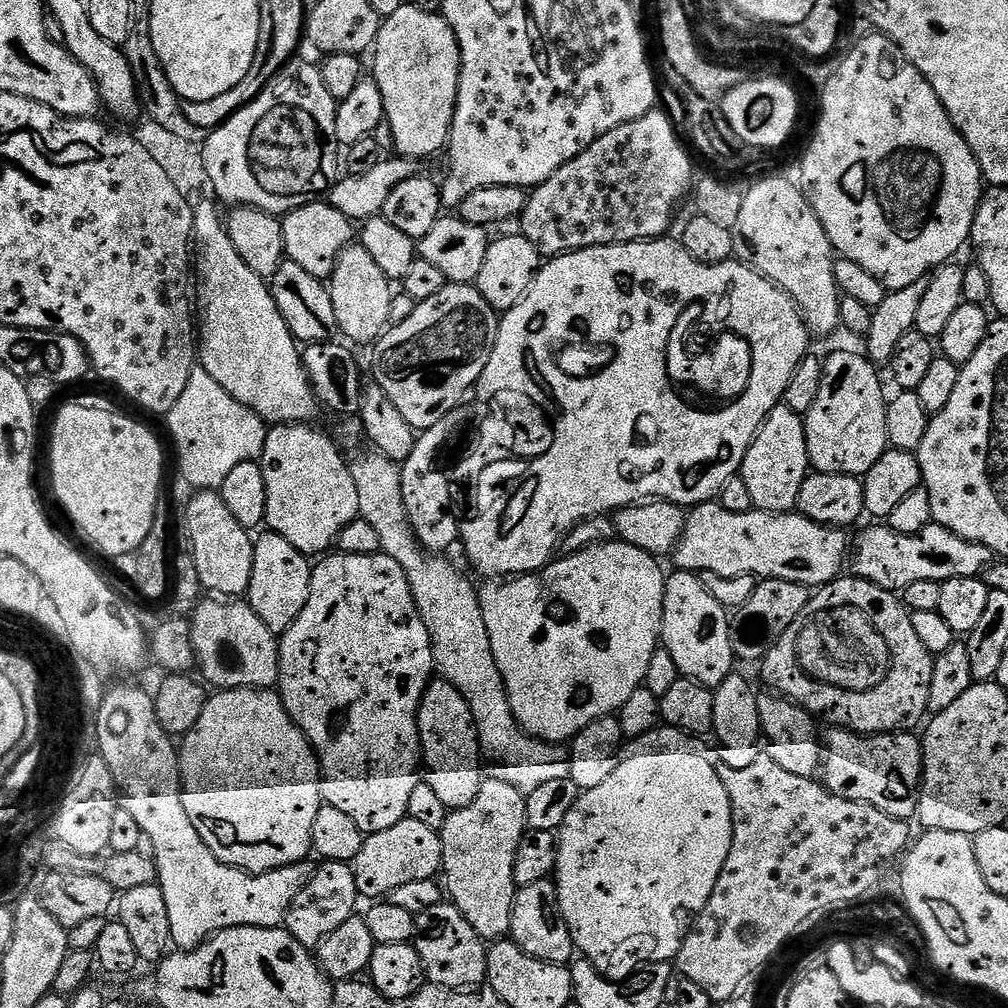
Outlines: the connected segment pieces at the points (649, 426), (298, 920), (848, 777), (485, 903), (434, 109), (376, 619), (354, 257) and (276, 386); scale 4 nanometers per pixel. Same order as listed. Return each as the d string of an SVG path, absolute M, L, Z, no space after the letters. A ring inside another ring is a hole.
M657 238L655 240L635 240L629 244L607 244L606 246L598 246L597 248L579 248L576 252L565 252L563 256L553 256L541 267L536 273L534 282L530 286L530 290L525 294L509 312L500 316L500 325L498 326L498 334L494 342L494 350L490 350L490 362L486 362L486 370L484 371L484 379L482 388L485 393L493 392L495 389L505 386L522 386L523 388L533 388L537 390L547 390L549 394L555 394L556 400L560 400L560 408L564 408L564 420L560 420L560 440L548 444L548 452L543 460L533 468L531 473L527 475L527 481L514 490L507 499L500 500L499 503L486 510L485 512L477 512L471 517L472 521L468 525L461 527L458 532L459 539L464 540L464 552L468 555L468 560L481 572L484 576L500 576L496 578L515 578L518 576L527 576L529 572L541 571L547 564L551 564L557 555L560 542L565 534L574 526L578 526L578 522L588 520L591 516L603 516L605 514L615 513L617 508L629 508L632 504L647 502L653 498L657 500L668 500L672 504L681 506L695 506L697 504L706 504L715 501L719 497L722 486L726 486L726 482L730 482L732 476L737 475L740 471L740 463L746 458L746 450L752 444L752 439L756 437L756 432L763 424L764 419L770 414L770 410L774 410L777 404L784 399L784 391L786 386L790 386L790 378L794 374L794 370L802 362L802 358L809 355L808 340L810 341L810 333L804 318L800 314L800 309L781 288L777 288L771 280L767 280L765 276L761 276L759 272L748 267L747 264L733 258L724 264L703 264L698 262L687 250L684 245L675 239ZM555 340L616 340L616 345L620 347L620 360L616 360L616 364L612 364L612 372L604 372L604 376L600 376L600 380L584 380L584 384L580 384L577 380L568 380L568 376L560 376L560 372L556 372L556 368L552 368L552 360L550 359L550 349Z
M325 860L319 866L321 868L313 871L310 882L306 882L306 890L294 898L284 919L290 935L309 950L319 949L324 939L334 934L334 930L338 930L338 926L357 911L358 893L353 865L342 860Z
M839 726L833 727L831 730L833 732L829 734L828 744L826 740L826 747L823 749L822 752L822 783L824 787L827 788L829 792L833 792L833 794L835 794L836 796L841 796L842 798L850 798L851 800L865 800L867 804L873 804L874 807L876 807L878 810L882 810L883 812L885 812L886 814L890 814L894 818L898 818L899 820L903 820L905 822L911 821L911 819L916 816L916 808L920 804L920 781L924 779L924 749L922 747L921 741L917 739L917 737L915 740L915 738L912 737L910 733L908 733L911 731L908 730L900 730L897 731L895 734L857 734L849 729L842 728Z
M485 779L475 798L466 806L451 809L443 828L439 829L444 851L442 877L444 876L447 895L448 892L452 895L451 903L485 942L503 941L510 933L510 914L517 890L514 882L514 858L530 824L528 810L525 793L520 793L510 781Z
M406 2L394 10L392 16L383 17L371 56L370 76L375 80L378 90L382 90L386 128L392 131L392 140L400 151L397 153L417 162L423 161L423 156L443 153L448 143L450 126L454 122L460 81L460 47L450 22L439 11L418 8L415 3Z
M379 551L374 554L328 554L324 560L312 569L312 581L310 582L310 594L306 598L306 606L302 606L302 614L294 618L294 622L279 637L280 646L280 682L278 695L284 704L284 708L290 714L290 718L303 731L305 738L312 745L312 750L320 762L323 783L326 792L330 795L331 803L336 804L366 834L381 832L390 826L394 826L400 820L408 816L410 806L410 790L418 783L416 776L416 764L421 763L420 731L416 715L420 709L420 700L424 696L430 681L434 676L434 661L432 658L432 643L426 622L414 602L414 594L410 590L410 582L406 578L406 570L402 570L400 563L390 558L386 553Z
M349 246L338 258L336 269L330 277L330 291L334 302L334 318L339 335L345 341L371 345L389 326L393 285L378 270L374 258L359 246Z
M209 198L199 205L195 205L192 217L194 218L194 226L192 227L192 238L194 241L194 276L200 281L194 284L194 304L198 309L198 364L204 368L211 378L214 378L223 390L226 390L240 403L244 403L250 410L254 411L267 422L269 425L278 424L302 424L312 422L316 416L316 408L318 409L318 401L316 394L312 390L312 384L308 380L308 371L304 369L304 358L301 349L298 347L298 341L292 335L291 330L286 326L286 322L282 318L282 314L278 310L278 306L272 297L272 289L266 283L265 277L254 274L254 270L250 270L250 266L246 266L246 262L242 262L242 254L238 254L238 250L234 250L234 242L230 242L230 234L225 217L220 216L217 201Z

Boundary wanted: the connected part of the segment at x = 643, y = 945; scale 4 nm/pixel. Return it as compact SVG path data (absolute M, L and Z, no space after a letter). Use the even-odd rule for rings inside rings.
M657 726L644 736L637 736L631 741L628 756L621 755L611 765L609 771L595 781L593 788L579 793L576 801L570 806L569 813L558 830L558 862L554 873L554 883L558 894L560 916L572 935L572 942L577 953L580 952L593 964L600 974L612 972L616 962L632 960L638 964L648 964L653 960L656 964L664 964L675 959L680 952L680 945L688 935L694 917L701 912L714 894L714 886L718 882L718 874L722 874L722 866L726 866L726 858L732 845L732 803L725 777L716 769L710 753L704 749L705 741L677 728Z

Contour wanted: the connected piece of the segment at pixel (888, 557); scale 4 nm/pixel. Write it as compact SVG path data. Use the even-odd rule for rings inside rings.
M938 523L927 524L918 534L898 534L893 528L876 526L855 537L854 551L850 556L850 568L861 580L869 580L874 586L888 592L903 593L914 582L927 580L945 581L963 576L980 576L993 563L994 553L984 544L964 540L958 534L946 530Z

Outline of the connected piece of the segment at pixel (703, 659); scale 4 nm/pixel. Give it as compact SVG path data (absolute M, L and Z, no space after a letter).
M683 570L673 573L664 582L664 613L660 631L662 647L674 658L683 679L715 690L734 672L729 609L721 606L718 598L706 590L697 573Z

